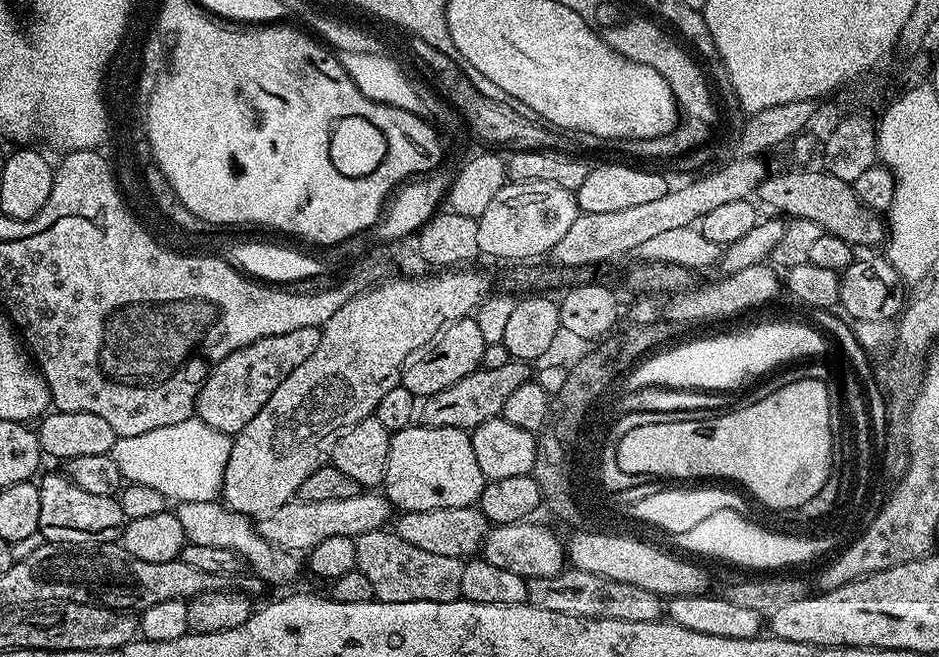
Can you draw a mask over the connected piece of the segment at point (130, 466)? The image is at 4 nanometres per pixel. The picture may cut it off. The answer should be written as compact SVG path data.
M193 418L146 434L121 436L110 455L114 462L118 462L118 470L125 481L154 486L154 490L167 496L169 501L179 502L214 500L217 497L231 449L229 433L214 430L199 418Z

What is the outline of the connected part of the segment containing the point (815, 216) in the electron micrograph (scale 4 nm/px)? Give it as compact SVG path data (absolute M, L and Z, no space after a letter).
M817 170L817 172L776 172L765 175L764 181L756 187L755 199L761 205L773 208L773 213L783 214L793 220L809 220L818 222L824 232L842 238L857 249L872 250L876 243L883 241L886 228L881 217L871 212L856 196L856 192L842 178L834 178L834 174Z

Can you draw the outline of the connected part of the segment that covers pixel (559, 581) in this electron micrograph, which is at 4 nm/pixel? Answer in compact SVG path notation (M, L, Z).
M568 566L558 574L529 576L527 582L527 603L533 604L538 610L554 610L554 614L570 614L587 620L654 622L666 612L665 601L650 590L642 590L642 586L630 586L630 582L614 582L614 578L590 574L590 570Z

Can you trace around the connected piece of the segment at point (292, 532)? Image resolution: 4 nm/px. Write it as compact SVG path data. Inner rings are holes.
M358 492L351 498L332 498L310 502L293 498L275 508L257 521L257 528L271 544L294 554L307 552L323 539L330 537L357 537L363 533L379 531L391 519L392 505L378 492Z

